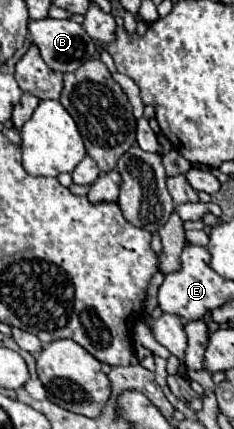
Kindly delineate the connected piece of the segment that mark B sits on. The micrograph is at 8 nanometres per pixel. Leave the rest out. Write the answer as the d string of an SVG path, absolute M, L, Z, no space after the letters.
M32 20L28 34L32 44L40 50L42 60L56 72L74 72L96 54L94 40L72 20Z

